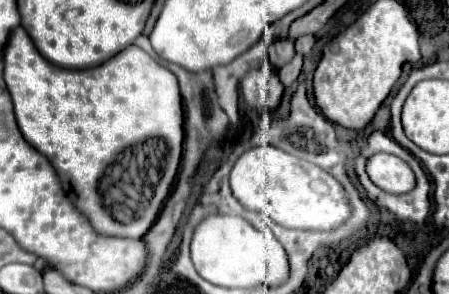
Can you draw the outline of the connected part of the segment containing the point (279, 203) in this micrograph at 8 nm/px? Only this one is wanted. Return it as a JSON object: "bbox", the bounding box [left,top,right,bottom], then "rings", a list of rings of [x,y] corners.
{"bbox":[231,144,351,230],"rings":[[[269,144],[255,146],[237,158],[231,170],[231,192],[245,208],[265,212],[285,228],[333,230],[351,214],[343,186],[329,172]]]}

